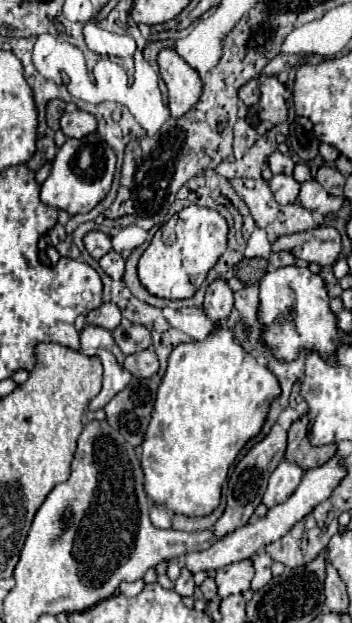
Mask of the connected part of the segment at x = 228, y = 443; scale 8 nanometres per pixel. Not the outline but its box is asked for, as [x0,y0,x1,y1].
[142,328,280,516]

